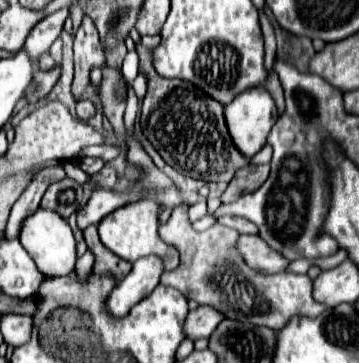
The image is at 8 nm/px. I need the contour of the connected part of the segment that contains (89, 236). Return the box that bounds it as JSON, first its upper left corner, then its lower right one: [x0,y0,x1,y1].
[84,226,132,280]

